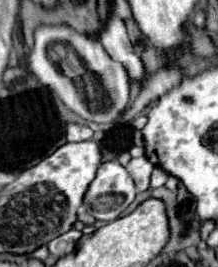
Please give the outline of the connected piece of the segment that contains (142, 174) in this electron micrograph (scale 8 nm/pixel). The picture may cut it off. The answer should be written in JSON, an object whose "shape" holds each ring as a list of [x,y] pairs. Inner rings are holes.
{"shape":[[[147,157],[131,159],[129,165],[127,165],[127,171],[133,177],[137,191],[147,191],[149,189],[149,177],[151,177],[153,165],[151,165],[151,161]]]}

